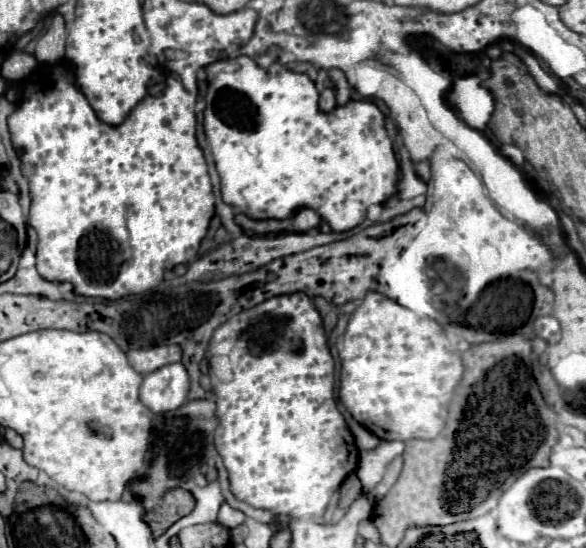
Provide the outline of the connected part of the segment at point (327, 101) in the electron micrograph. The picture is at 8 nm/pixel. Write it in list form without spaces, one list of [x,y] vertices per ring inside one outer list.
[[[331,87],[323,89],[323,91],[321,91],[321,99],[319,99],[321,111],[331,111],[335,105],[337,105],[337,103],[335,103],[335,89],[331,89]]]

